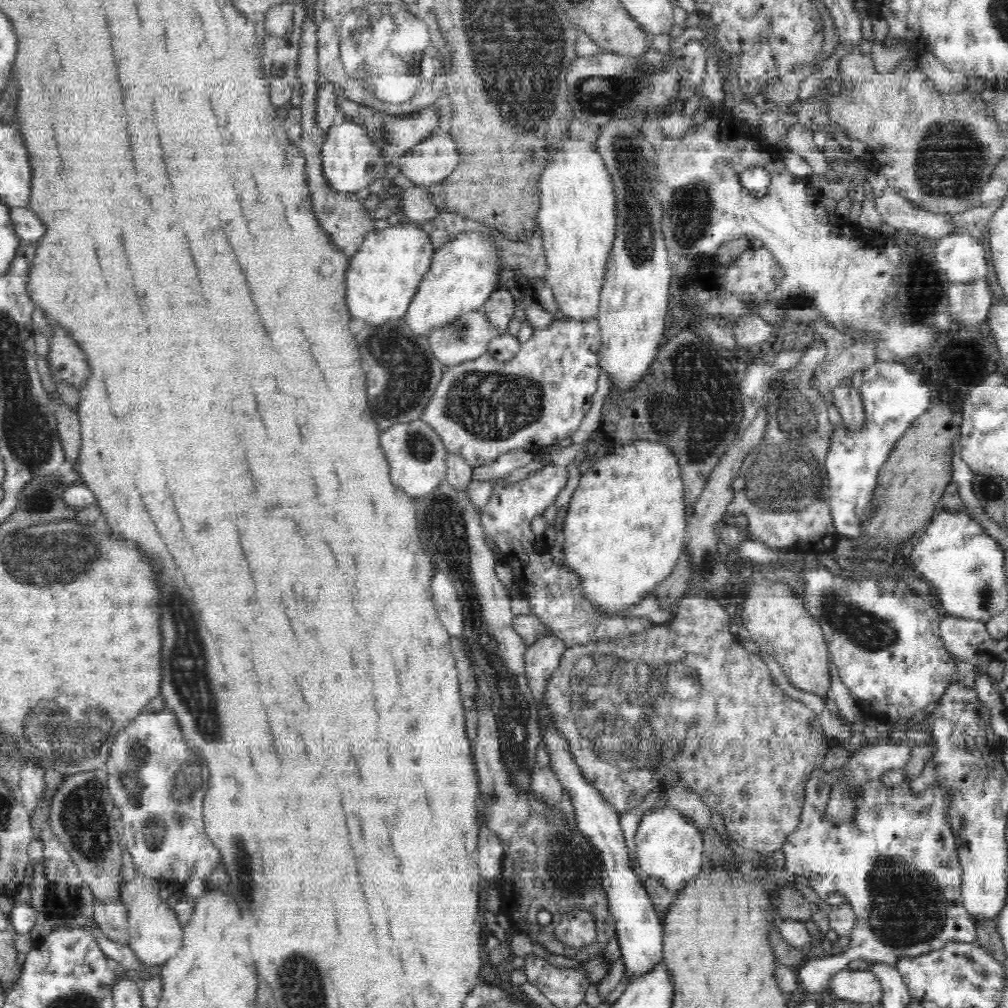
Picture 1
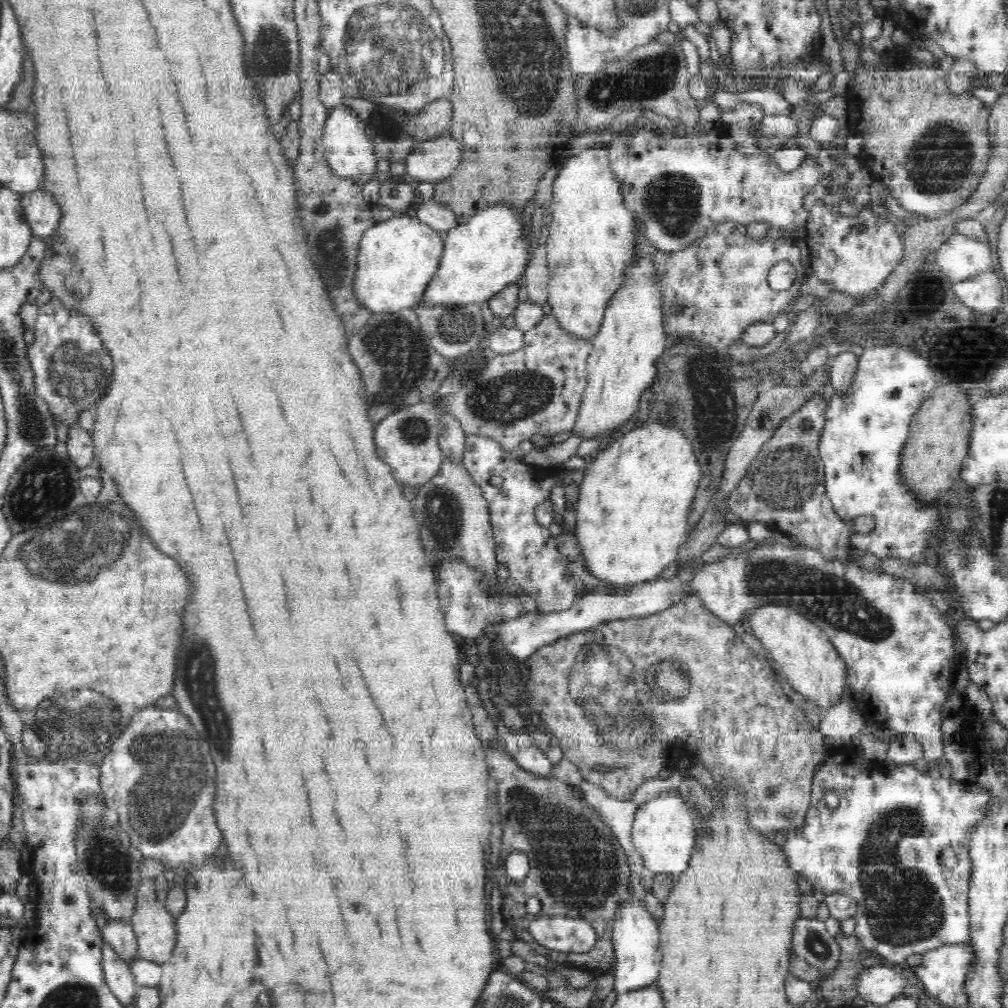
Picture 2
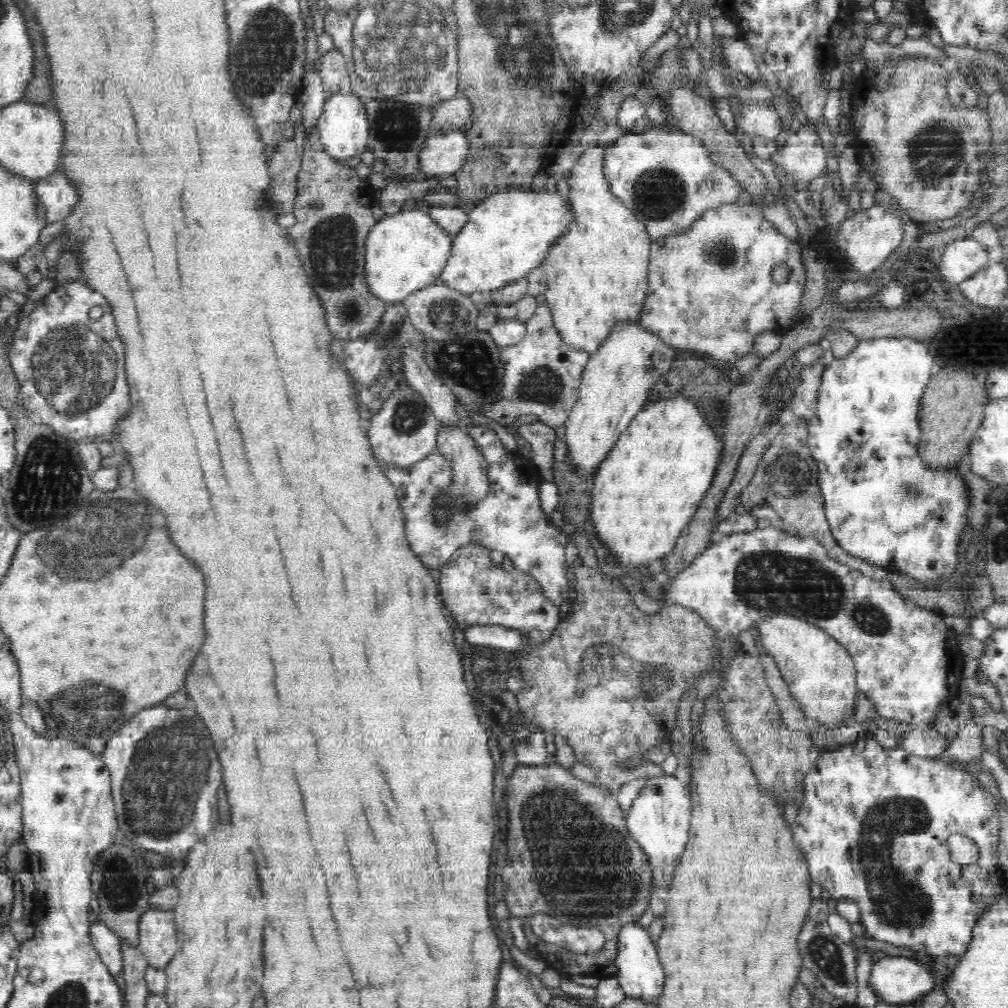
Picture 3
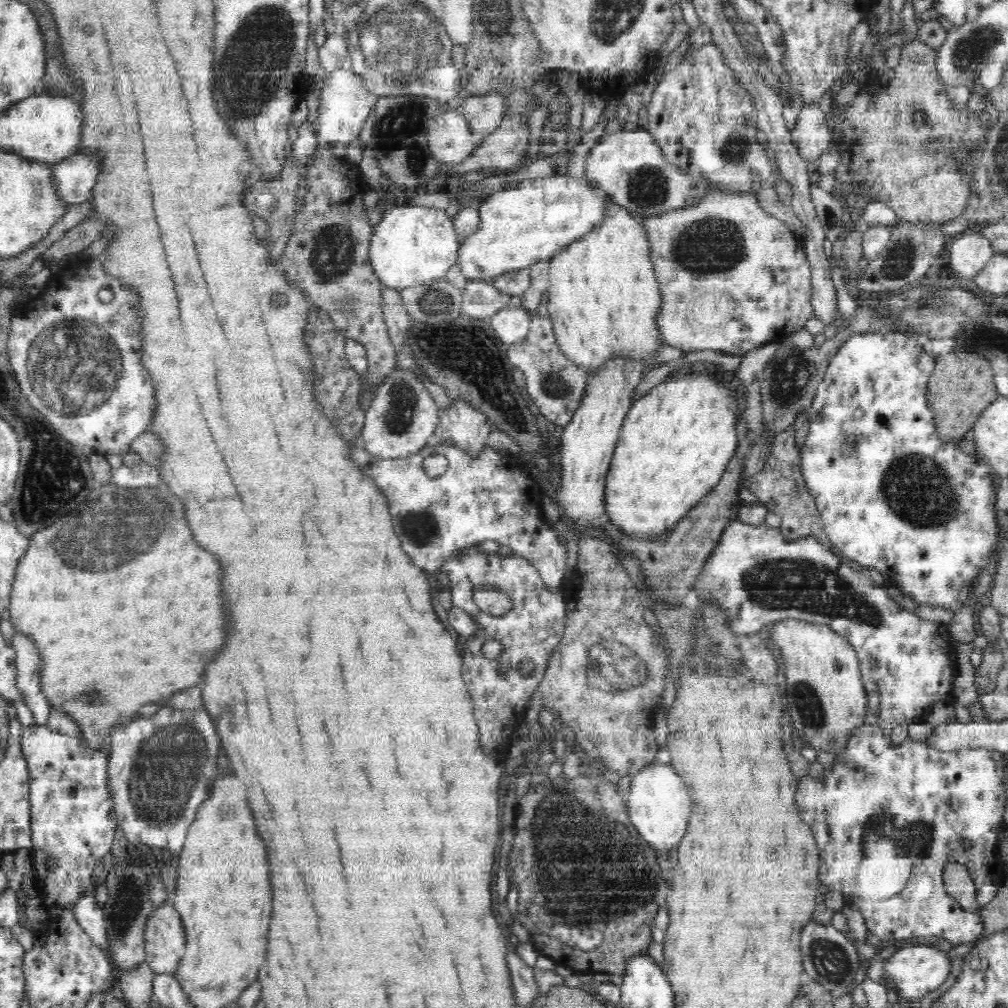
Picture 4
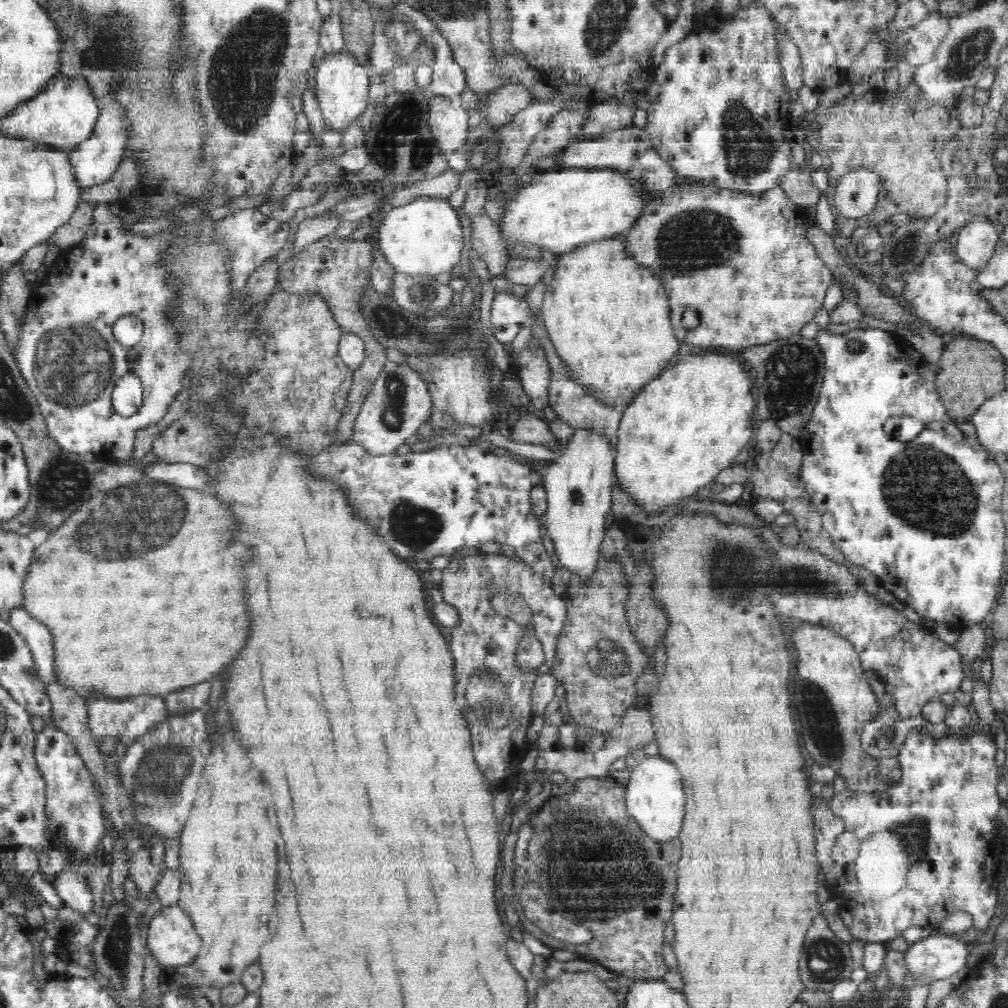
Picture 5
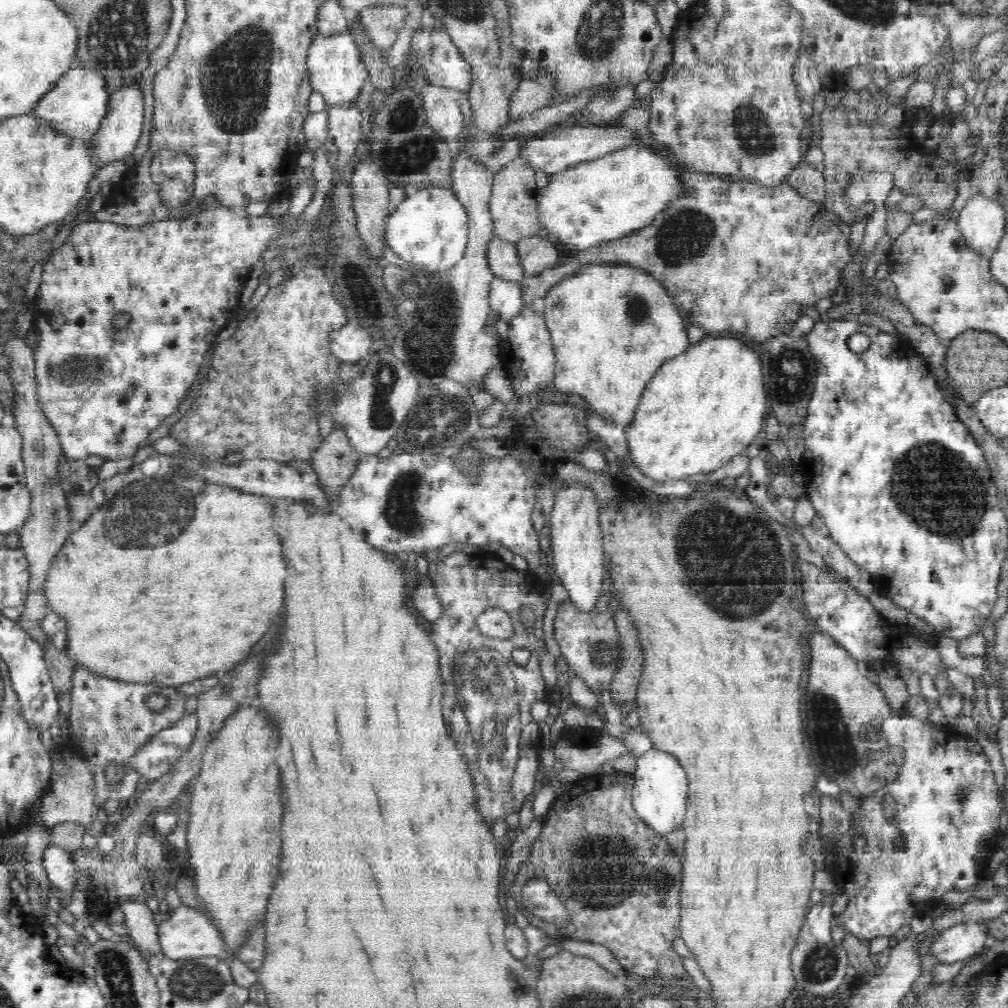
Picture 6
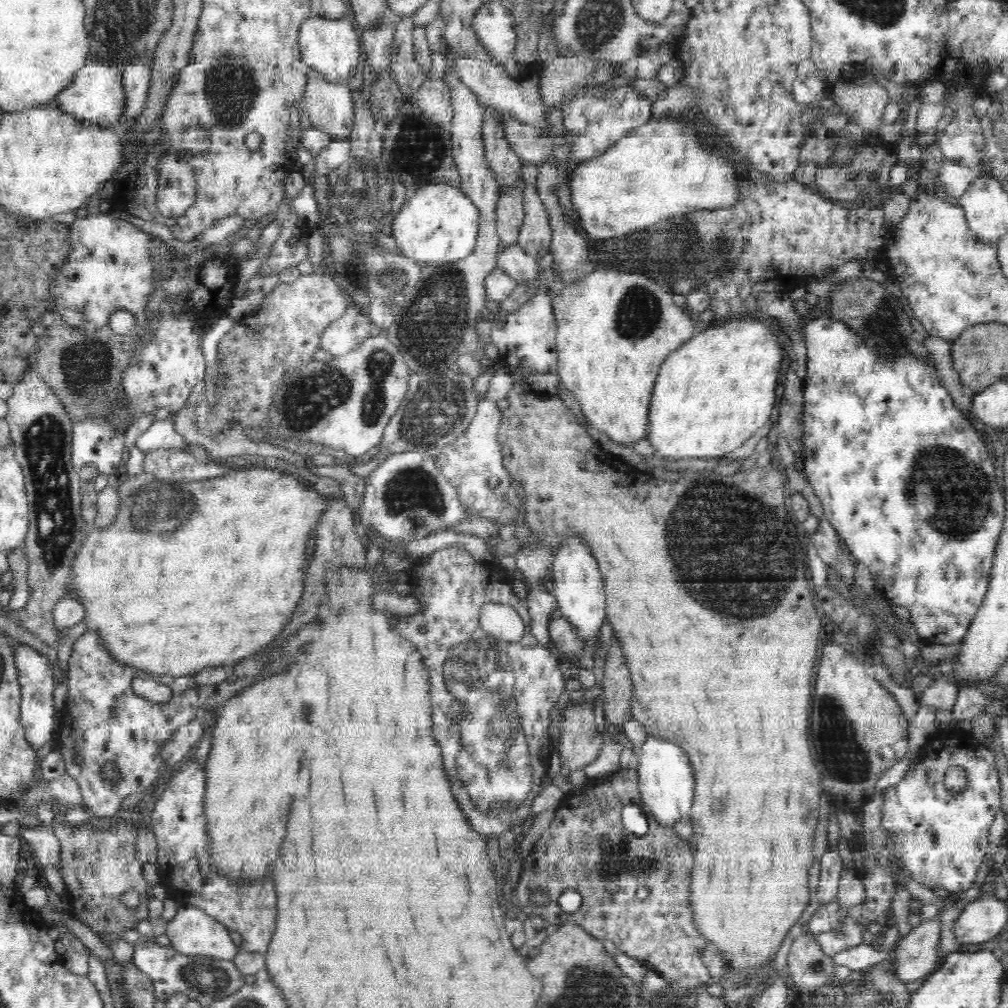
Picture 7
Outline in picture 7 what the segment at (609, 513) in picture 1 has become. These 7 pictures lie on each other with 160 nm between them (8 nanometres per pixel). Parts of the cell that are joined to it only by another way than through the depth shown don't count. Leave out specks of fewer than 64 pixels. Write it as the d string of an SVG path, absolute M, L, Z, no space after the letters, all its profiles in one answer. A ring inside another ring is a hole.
M765 314L760 318L724 322L722 326L714 326L701 331L698 336L692 336L686 344L666 357L655 380L649 408L650 428L646 435L653 454L668 460L709 460L740 448L769 423L768 418L776 404L776 382L782 359L780 336Z

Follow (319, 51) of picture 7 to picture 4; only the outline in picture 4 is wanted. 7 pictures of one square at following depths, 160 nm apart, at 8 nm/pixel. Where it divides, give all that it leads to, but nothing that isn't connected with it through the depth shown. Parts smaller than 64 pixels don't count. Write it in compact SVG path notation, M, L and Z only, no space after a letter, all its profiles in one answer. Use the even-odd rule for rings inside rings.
M334 70L324 80L324 88L321 88L319 96L319 117L316 125L317 139L321 145L329 143L342 144L348 147L354 140L358 140L362 128L370 116L370 107L373 98L370 96L360 73L348 72L348 70Z

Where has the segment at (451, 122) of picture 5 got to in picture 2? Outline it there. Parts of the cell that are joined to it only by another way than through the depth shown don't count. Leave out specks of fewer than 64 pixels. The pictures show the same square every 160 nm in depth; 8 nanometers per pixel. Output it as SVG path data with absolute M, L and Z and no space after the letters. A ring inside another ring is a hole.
M444 134L416 144L404 160L405 172L416 181L435 182L452 174L461 158L460 141Z

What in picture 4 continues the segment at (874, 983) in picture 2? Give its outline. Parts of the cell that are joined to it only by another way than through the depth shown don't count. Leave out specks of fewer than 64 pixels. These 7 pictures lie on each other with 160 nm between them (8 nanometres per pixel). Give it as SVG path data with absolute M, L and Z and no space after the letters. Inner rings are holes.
M932 946L902 947L887 958L884 966L884 976L888 982L888 988L896 990L901 999L905 998L915 1004L920 998L942 986L946 982L948 974L950 974L950 960L946 958L944 952L934 950Z

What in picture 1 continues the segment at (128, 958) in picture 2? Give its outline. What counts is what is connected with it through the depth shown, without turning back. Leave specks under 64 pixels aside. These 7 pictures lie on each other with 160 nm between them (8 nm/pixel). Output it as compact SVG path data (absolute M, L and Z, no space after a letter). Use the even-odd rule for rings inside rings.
M94 898L94 912L93 920L108 939L123 945L129 943L131 932L128 924L128 911L124 903L120 900L102 903Z

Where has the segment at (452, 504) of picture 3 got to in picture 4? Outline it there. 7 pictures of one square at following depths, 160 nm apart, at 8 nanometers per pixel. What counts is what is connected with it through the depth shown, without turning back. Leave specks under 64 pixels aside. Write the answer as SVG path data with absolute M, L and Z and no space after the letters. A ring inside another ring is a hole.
M454 397L449 409L439 410L435 435L440 440L452 440L469 456L476 458L486 445L490 432L490 420L480 409L462 397Z

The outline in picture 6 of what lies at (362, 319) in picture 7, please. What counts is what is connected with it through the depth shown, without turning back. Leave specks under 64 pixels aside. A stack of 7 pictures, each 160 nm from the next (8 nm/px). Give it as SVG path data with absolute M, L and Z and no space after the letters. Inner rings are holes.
M353 315L348 316L350 321L342 328L330 333L327 346L333 353L333 357L341 363L358 364L361 359L368 356L373 331L364 328L359 319Z

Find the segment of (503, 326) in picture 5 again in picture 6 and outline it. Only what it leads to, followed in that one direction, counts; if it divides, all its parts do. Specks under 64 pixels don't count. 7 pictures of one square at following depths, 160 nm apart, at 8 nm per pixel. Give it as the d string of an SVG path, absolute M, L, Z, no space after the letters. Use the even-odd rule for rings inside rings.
M494 277L490 284L490 308L500 315L501 320L516 318L518 312L527 307L521 294L522 286L518 281Z

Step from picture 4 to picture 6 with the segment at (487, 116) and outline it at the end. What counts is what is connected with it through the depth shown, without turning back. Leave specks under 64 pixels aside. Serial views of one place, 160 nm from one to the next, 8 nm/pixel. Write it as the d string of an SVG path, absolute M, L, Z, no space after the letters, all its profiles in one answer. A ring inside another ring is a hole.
M541 70L534 79L521 79L519 87L510 97L509 116L516 121L531 116L542 107L554 104L558 94L556 75Z

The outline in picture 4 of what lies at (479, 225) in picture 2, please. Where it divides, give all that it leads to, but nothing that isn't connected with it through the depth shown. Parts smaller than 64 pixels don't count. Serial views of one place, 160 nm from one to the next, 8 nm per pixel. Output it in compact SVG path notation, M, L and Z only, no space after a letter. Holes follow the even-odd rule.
M568 173L561 176L549 176L544 179L526 179L482 199L478 206L480 228L468 236L461 244L461 254L457 265L467 280L481 280L493 283L494 278L506 272L514 272L534 263L550 260L557 253L586 234L596 231L606 216L606 210L615 204L612 195L600 188L588 178L570 177Z

